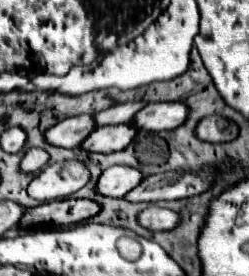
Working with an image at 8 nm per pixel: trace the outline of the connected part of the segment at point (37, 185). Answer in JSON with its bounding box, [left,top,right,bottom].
[27,160,91,202]

